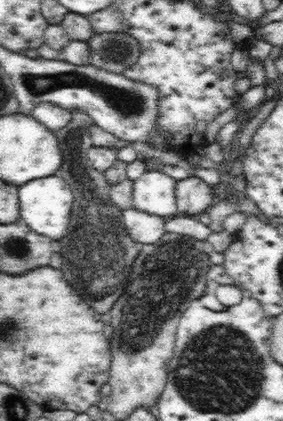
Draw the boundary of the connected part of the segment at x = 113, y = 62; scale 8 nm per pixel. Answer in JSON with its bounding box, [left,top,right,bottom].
[88,32,140,74]

